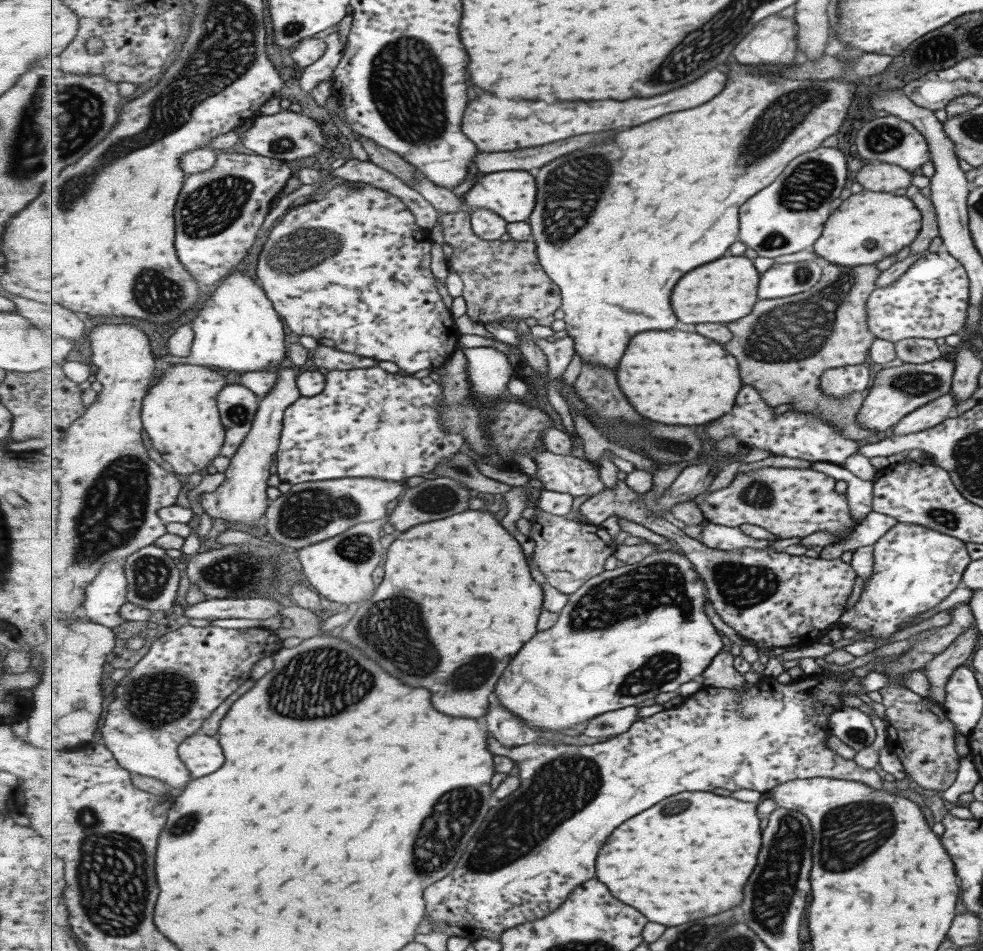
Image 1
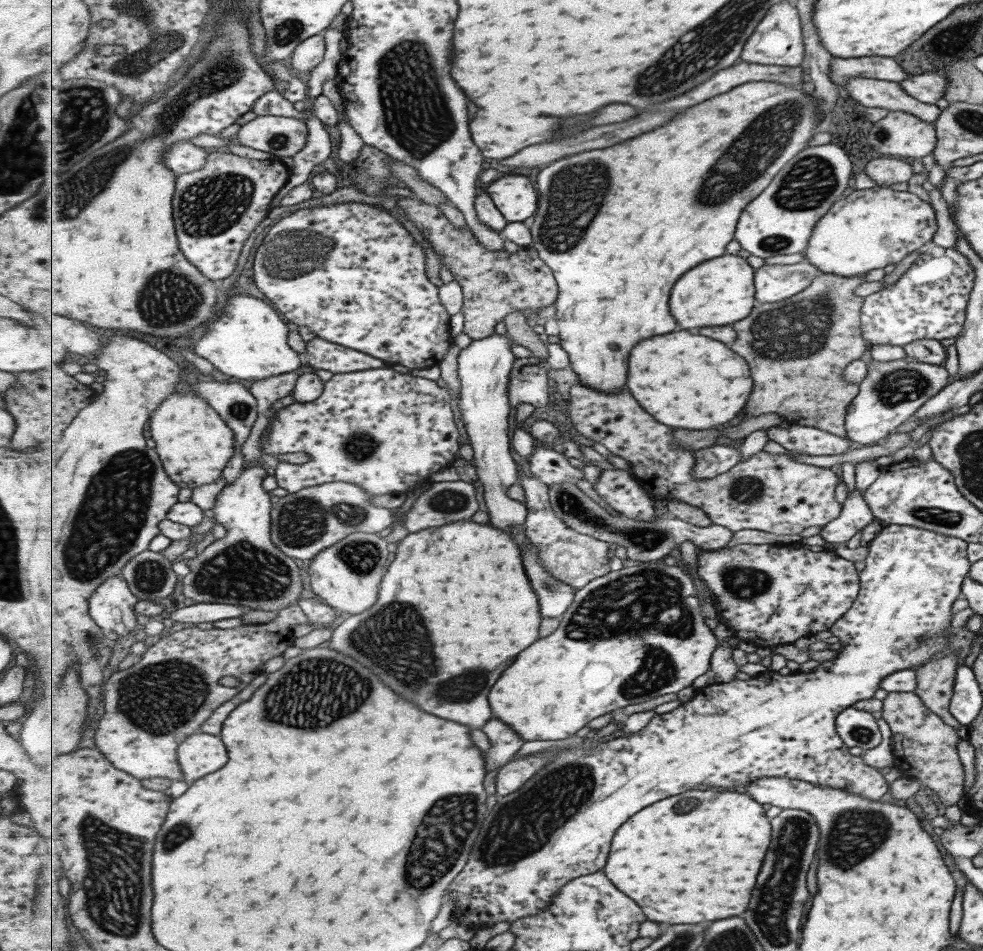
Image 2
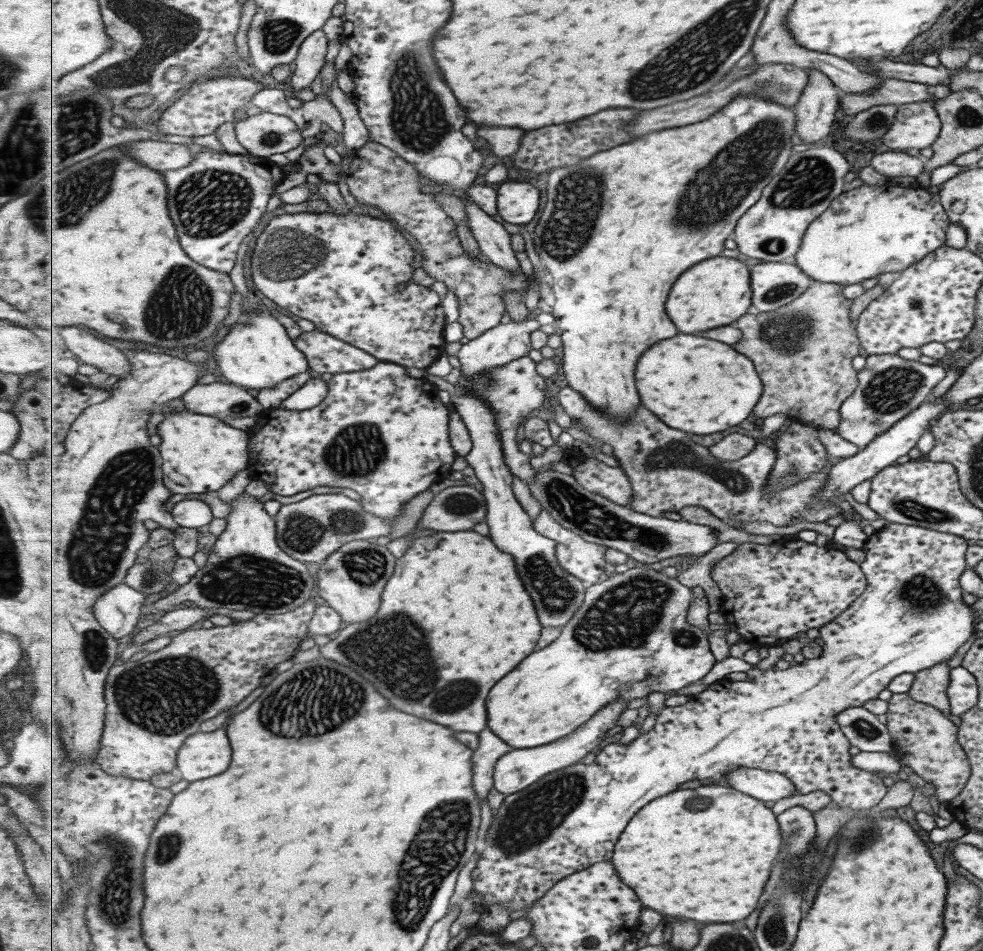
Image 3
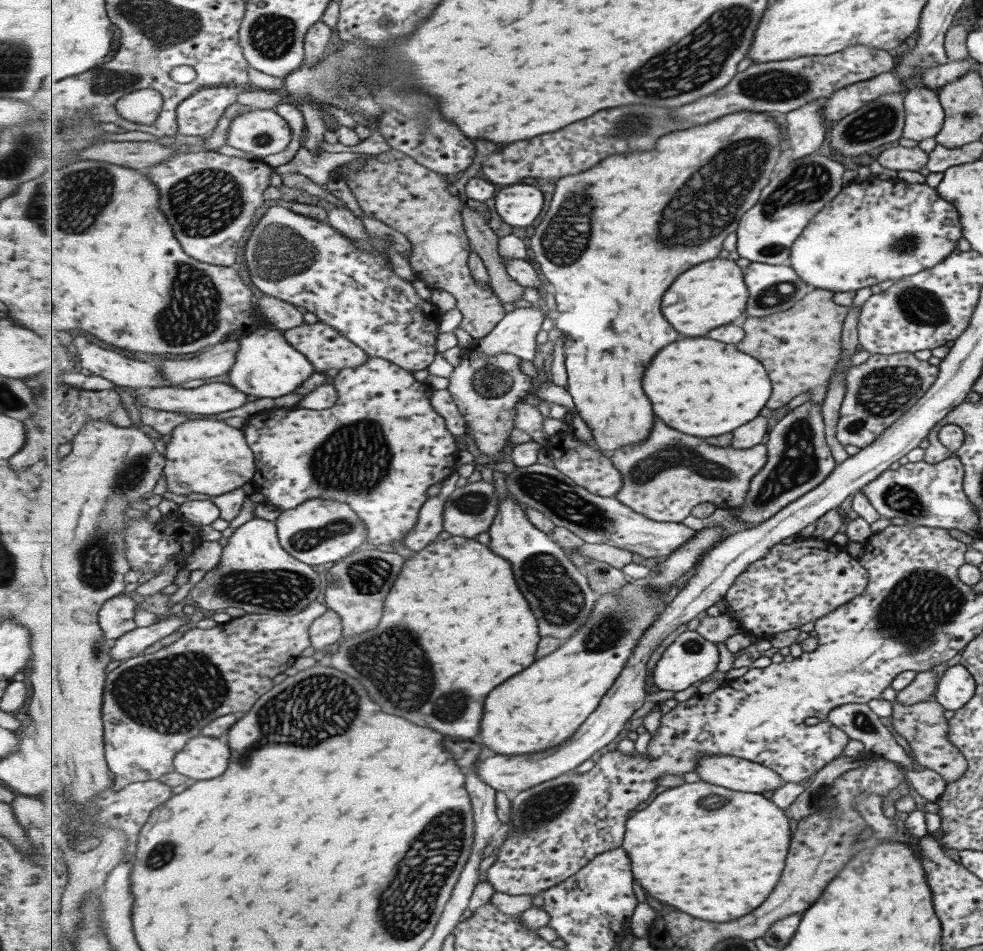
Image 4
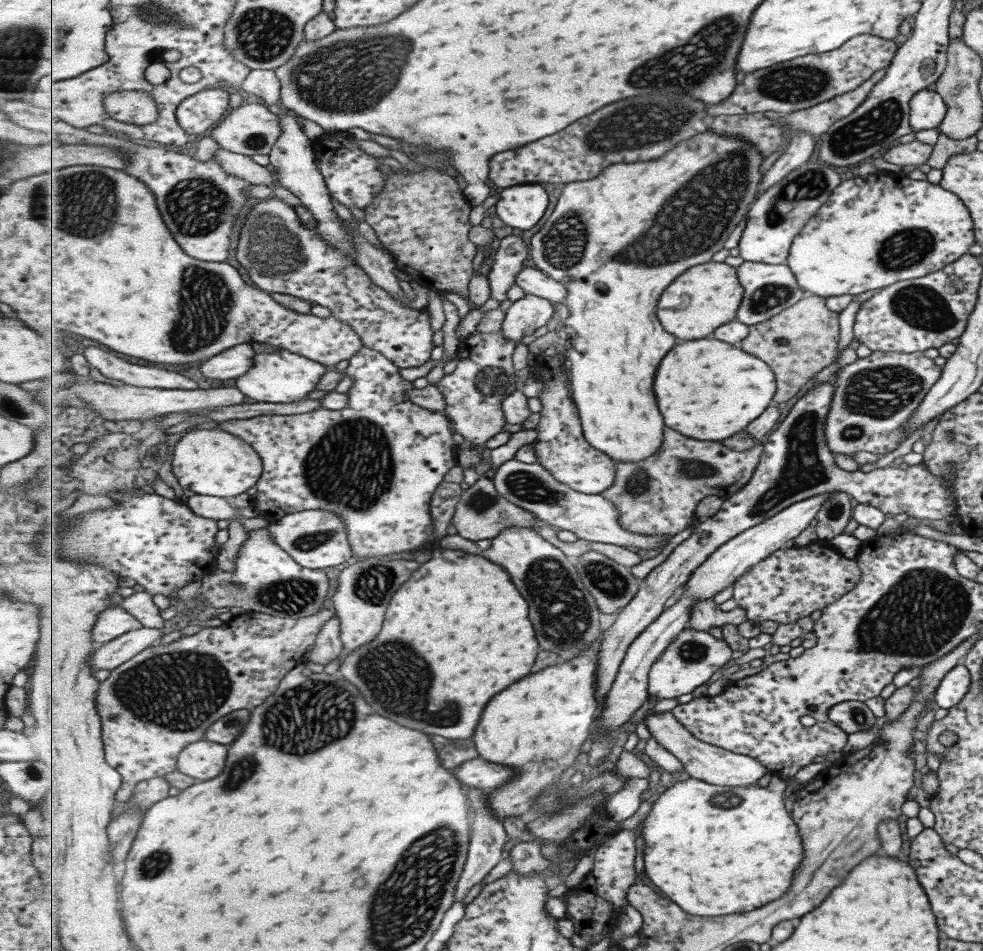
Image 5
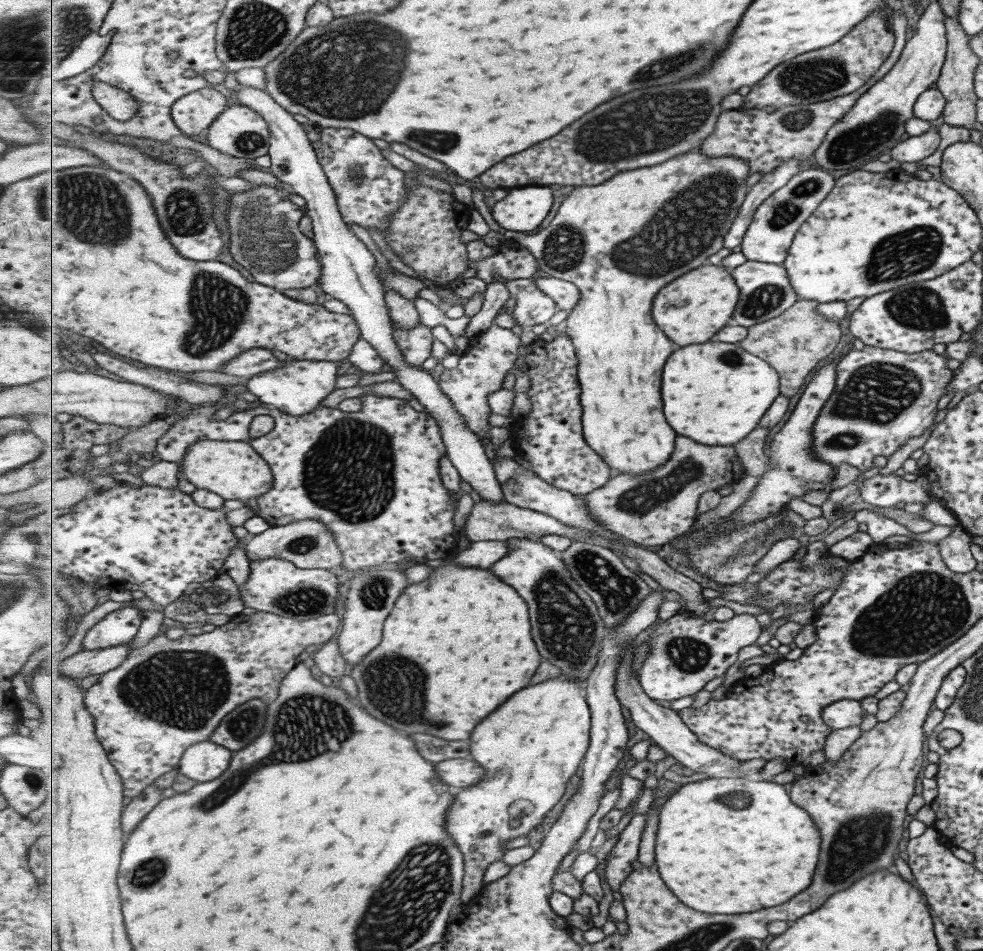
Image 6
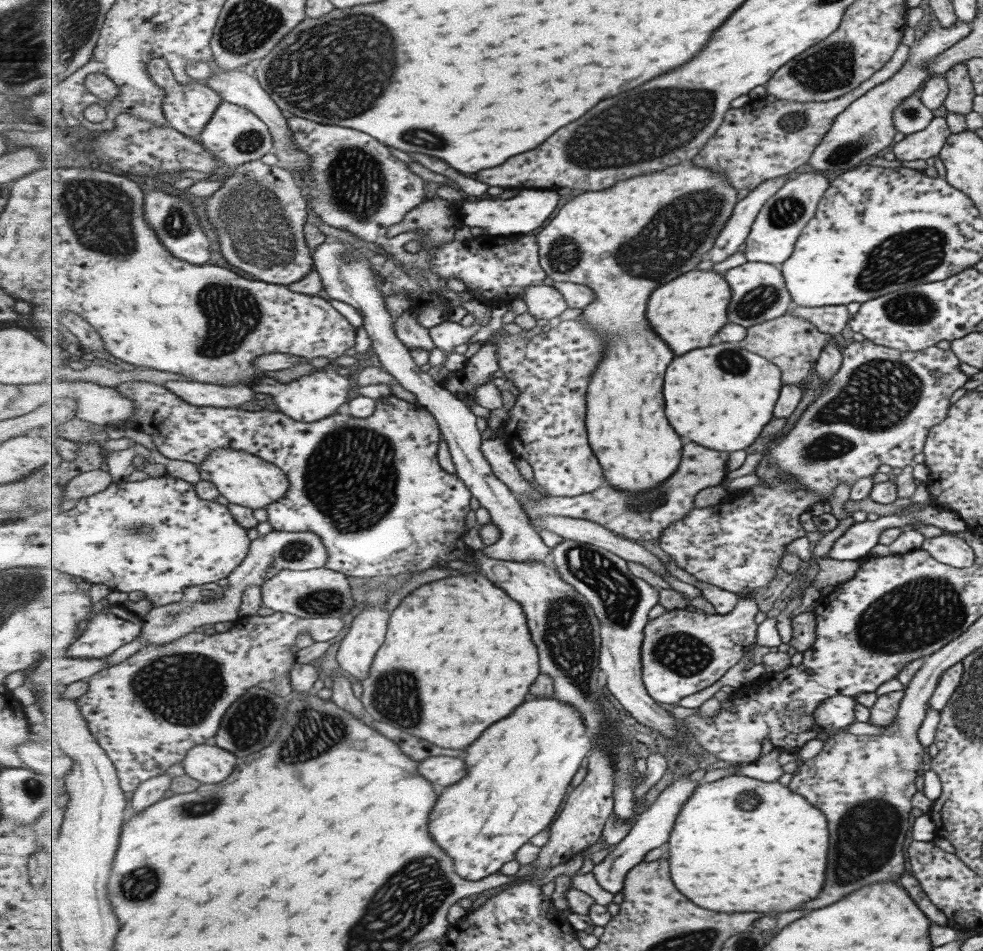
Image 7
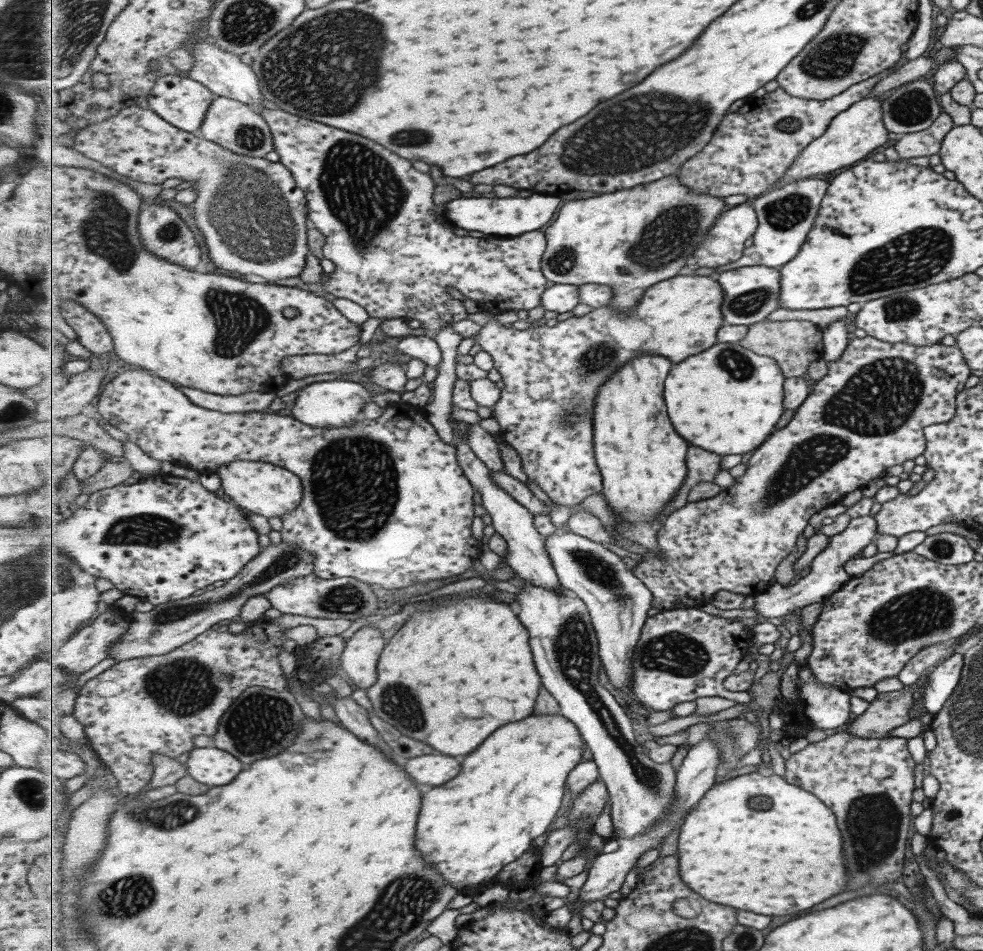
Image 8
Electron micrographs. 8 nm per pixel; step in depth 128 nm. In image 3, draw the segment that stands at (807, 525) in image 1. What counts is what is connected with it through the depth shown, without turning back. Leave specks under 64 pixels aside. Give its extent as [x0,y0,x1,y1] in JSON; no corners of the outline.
[558,385,840,527]

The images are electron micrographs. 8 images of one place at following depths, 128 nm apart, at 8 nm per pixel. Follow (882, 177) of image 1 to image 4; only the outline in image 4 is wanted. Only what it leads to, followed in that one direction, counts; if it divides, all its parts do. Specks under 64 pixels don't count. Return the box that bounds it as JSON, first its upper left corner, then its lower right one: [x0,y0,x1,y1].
[877,146,928,172]

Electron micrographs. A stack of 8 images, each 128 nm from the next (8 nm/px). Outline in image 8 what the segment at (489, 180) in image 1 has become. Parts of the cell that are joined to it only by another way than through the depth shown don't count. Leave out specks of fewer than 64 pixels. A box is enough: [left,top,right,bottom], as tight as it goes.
[449,194,561,236]

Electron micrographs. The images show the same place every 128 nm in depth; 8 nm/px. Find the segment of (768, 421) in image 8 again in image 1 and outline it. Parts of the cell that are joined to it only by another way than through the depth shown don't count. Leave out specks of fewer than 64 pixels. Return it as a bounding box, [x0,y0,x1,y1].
[617,332,743,424]

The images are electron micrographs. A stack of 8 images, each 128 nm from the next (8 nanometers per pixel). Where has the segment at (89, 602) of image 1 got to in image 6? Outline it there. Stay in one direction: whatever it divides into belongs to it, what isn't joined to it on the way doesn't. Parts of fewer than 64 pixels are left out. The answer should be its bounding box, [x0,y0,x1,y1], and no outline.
[81,607,144,650]

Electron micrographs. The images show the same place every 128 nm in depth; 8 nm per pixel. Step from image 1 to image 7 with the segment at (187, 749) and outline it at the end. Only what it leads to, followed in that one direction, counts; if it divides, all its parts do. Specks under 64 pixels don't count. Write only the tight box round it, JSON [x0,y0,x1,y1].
[182,742,240,783]

